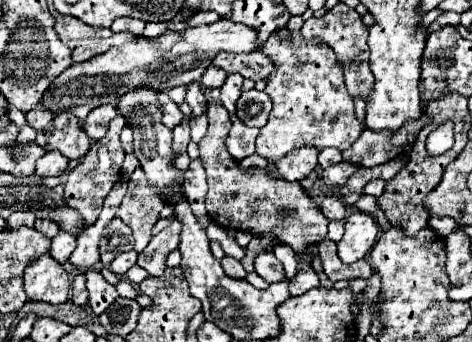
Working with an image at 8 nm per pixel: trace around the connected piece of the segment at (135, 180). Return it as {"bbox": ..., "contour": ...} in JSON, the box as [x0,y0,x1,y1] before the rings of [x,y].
{"bbox":[118,166,166,254],"contour":[[[138,166],[128,180],[126,198],[122,200],[122,206],[118,208],[118,216],[124,218],[128,226],[132,228],[132,234],[136,240],[134,250],[138,254],[148,246],[152,238],[152,228],[164,206],[166,204],[158,196],[158,188],[148,182],[144,170],[140,170]]]}

